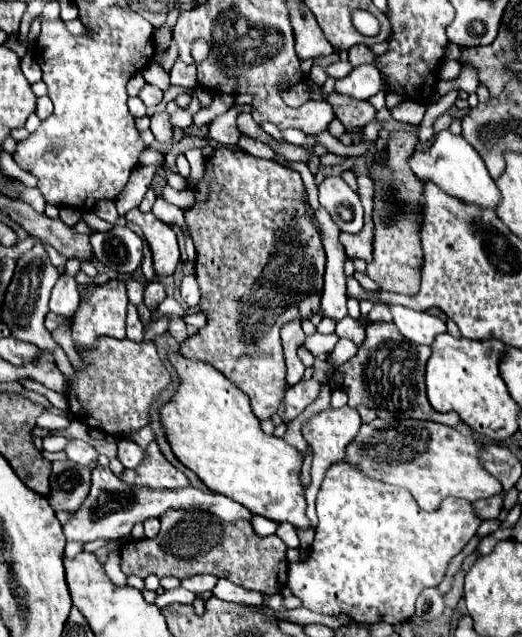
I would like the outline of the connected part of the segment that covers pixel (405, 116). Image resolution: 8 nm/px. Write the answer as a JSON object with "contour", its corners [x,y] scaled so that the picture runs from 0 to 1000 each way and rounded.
{"contour":[[[778,157],[778,160],[762,163],[747,179],[751,179],[751,184],[761,190],[778,195],[805,195],[808,185],[812,185],[812,173],[816,173],[812,163],[801,163],[801,160]]]}

